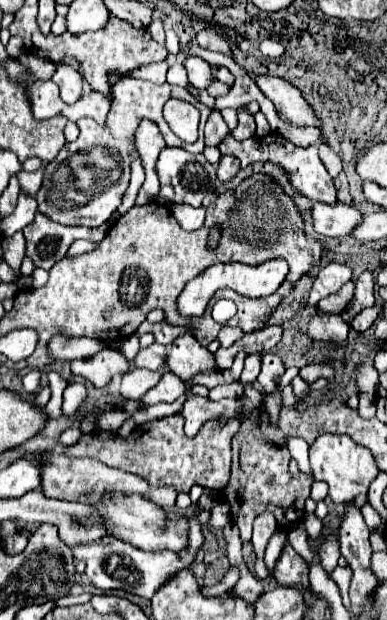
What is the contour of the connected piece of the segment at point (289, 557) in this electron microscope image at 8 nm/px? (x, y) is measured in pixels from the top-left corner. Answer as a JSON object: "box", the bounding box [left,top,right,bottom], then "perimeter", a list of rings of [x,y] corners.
{"box":[273,543,309,589],"perimeter":[[[289,543],[283,547],[273,577],[279,585],[299,585],[309,589],[309,565]]]}

